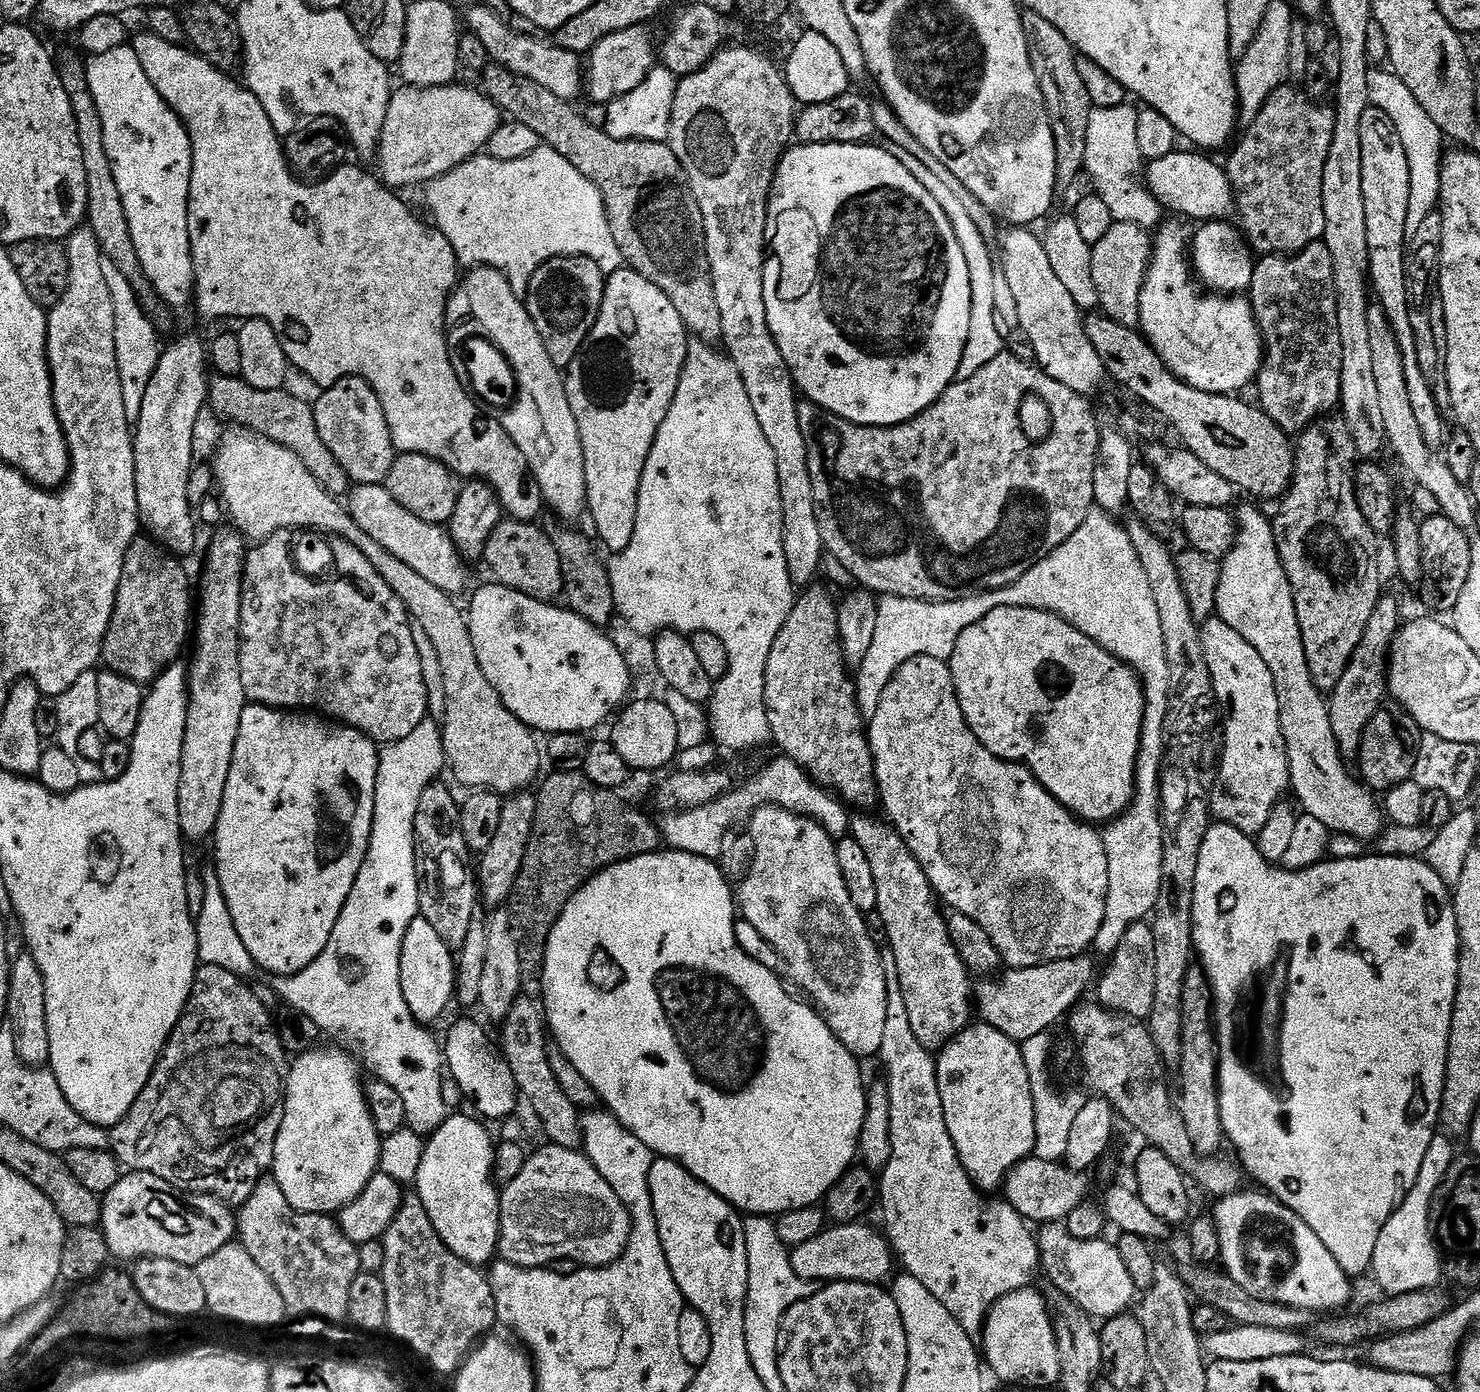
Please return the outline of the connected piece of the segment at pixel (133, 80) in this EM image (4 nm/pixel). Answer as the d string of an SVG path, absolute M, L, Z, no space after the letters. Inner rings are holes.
M130 46L115 48L106 54L98 54L87 61L88 81L90 82L90 94L94 98L94 106L98 106L98 114L102 114L102 134L106 138L106 154L110 158L110 166L114 170L114 182L118 182L118 194L122 194L122 206L126 210L126 222L130 222L130 238L134 242L134 250L138 250L138 258L142 262L142 270L148 281L152 283L152 289L160 297L165 305L173 309L184 308L193 303L196 291L196 279L194 278L194 262L190 250L190 230L188 229L188 195L190 194L190 174L192 173L192 139L188 128L180 119L179 114L154 90L154 82L146 78L146 70L142 70L142 62L138 62L138 54Z

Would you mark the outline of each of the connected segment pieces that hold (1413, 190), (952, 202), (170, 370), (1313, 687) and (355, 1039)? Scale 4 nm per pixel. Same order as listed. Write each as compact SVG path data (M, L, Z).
M1384 68L1369 69L1367 76L1367 94L1369 103L1376 109L1382 110L1395 124L1395 129L1398 130L1399 140L1403 144L1403 149L1407 154L1407 165L1410 166L1410 201L1407 207L1406 224L1408 226L1408 236L1411 237L1417 231L1422 223L1429 217L1429 214L1437 209L1440 201L1441 192L1441 166L1443 164L1444 149L1443 144L1446 144L1446 138L1442 134L1440 128L1434 124L1432 118L1422 108L1416 97L1413 96L1411 90L1400 80L1398 75L1393 71L1382 70Z
M897 147L895 153L898 162L902 162L902 166L906 166L906 170L910 170L910 174L914 174L914 178L918 178L918 182L922 182L922 186L926 186L926 190L930 190L930 194L936 199L938 206L942 206L950 226L954 226L958 246L962 246L962 254L966 254L966 266L970 270L970 290L972 291L970 334L968 335L968 345L962 354L962 362L956 371L956 380L974 378L974 374L978 374L978 370L982 370L982 366L986 366L986 362L994 362L994 358L1002 355L1006 348L1006 336L998 323L995 310L994 288L998 281L998 268L997 265L996 268L992 265L992 252L988 249L989 241L979 232L978 226L969 217L965 207L958 202L953 185L943 175L935 176L914 153L907 152L904 148Z
M184 336L177 344L172 344L169 348L167 345L161 351L158 366L150 378L150 386L146 386L146 398L142 398L142 414L134 425L134 478L140 523L156 544L180 558L190 555L196 548L198 520L194 515L194 506L188 500L186 486L190 482L194 467L192 455L196 452L196 423L199 422L204 408L206 412L208 404L210 376L209 373L204 373L204 364L206 368L206 344L198 337Z
M1242 504L1239 505L1240 512L1235 513L1238 525L1236 545L1227 556L1223 557L1220 565L1220 581L1216 599L1219 619L1224 620L1226 626L1234 626L1234 630L1238 630L1238 634L1242 634L1242 638L1246 638L1246 642L1250 642L1250 646L1254 646L1254 650L1262 654L1262 662L1270 666L1270 674L1274 676L1280 703L1280 726L1282 738L1286 742L1288 779L1291 795L1296 795L1295 803L1305 813L1324 822L1332 834L1352 836L1354 839L1365 842L1375 841L1386 828L1386 816L1377 797L1355 775L1352 777L1348 773L1347 766L1344 765L1347 764L1346 758L1340 752L1338 742L1334 738L1334 726L1330 726L1329 701L1314 682L1306 660L1302 630L1296 613L1296 596L1292 592L1290 578L1286 574L1280 557L1277 529L1273 521L1267 520L1254 505Z
M435 719L423 720L418 726L418 730L414 730L414 734L410 734L407 738L402 738L393 744L385 744L380 748L380 761L378 762L378 778L376 779L376 793L374 794L374 822L372 823L372 833L370 834L370 842L366 850L366 858L362 862L362 870L358 870L358 878L354 882L354 890L350 890L350 898L346 898L346 906L342 906L342 914L338 918L338 922L334 926L334 934L330 934L330 942L326 942L326 950L322 950L322 954L318 954L318 958L314 958L314 962L310 962L310 966L306 966L306 970L302 970L293 976L286 976L275 981L276 992L289 1004L293 1013L299 1014L304 1020L314 1022L321 1033L337 1036L340 1040L345 1040L349 1044L349 1049L356 1048L355 1055L362 1061L363 1067L368 1068L373 1073L375 1079L386 1082L386 1086L392 1086L394 1090L398 1090L398 1098L402 1098L404 1103L404 1114L407 1126L400 1128L391 1135L385 1137L381 1141L380 1147L380 1167L379 1169L386 1173L388 1177L394 1178L401 1184L410 1184L415 1181L418 1168L421 1166L422 1154L424 1153L425 1141L437 1132L440 1125L448 1119L450 1109L444 1105L444 1084L440 1081L440 1072L442 1076L442 1044L439 1039L428 1033L429 1029L421 1024L419 1020L414 1018L414 1014L410 1014L410 1006L406 1006L406 998L402 994L402 982L400 981L400 955L402 954L402 938L406 936L406 930L410 926L410 922L418 915L420 911L420 903L418 902L418 874L416 873L415 860L415 840L414 840L414 816L418 809L419 798L422 792L428 786L438 780L440 771L445 771L446 761L444 759L444 733L441 725Z

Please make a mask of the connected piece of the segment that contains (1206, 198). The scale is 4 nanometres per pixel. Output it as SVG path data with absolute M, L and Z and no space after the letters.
M1175 150L1168 156L1151 161L1147 165L1146 183L1152 192L1152 196L1159 201L1163 209L1168 210L1170 208L1182 216L1196 220L1195 222L1233 219L1238 210L1238 204L1235 199L1235 188L1229 181L1227 171L1221 165L1219 167L1214 161L1204 157L1207 155L1194 150L1188 151L1192 152Z

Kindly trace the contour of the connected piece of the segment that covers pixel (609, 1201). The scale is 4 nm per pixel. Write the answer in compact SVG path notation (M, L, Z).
M547 1146L527 1157L520 1173L507 1181L500 1192L499 1255L507 1264L523 1268L550 1266L555 1260L575 1260L586 1268L605 1268L626 1250L632 1233L632 1219L618 1194L610 1190L610 1182L598 1174L583 1151Z

